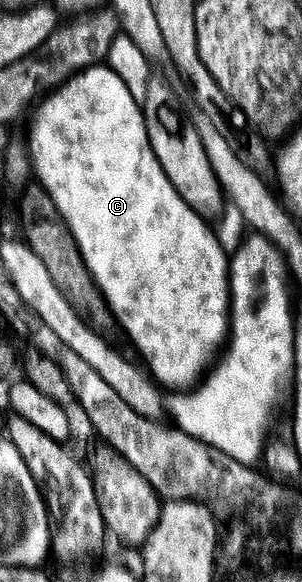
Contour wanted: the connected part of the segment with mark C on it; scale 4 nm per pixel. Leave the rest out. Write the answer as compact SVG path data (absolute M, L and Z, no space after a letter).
M88 67L76 73L71 79L65 80L65 85L41 107L40 114L37 115L36 122L32 125L30 161L34 166L35 176L36 173L40 176L37 177L39 184L43 185L44 190L54 199L58 211L64 217L65 223L70 227L70 231L74 235L74 239L78 243L78 247L82 251L82 255L86 259L94 279L98 283L98 287L104 292L108 306L112 309L112 314L116 316L117 321L120 322L120 328L124 330L127 340L129 342L133 341L136 344L137 351L144 356L145 362L143 361L143 364L150 370L151 376L165 390L188 391L213 368L218 354L225 348L226 342L230 337L230 310L232 308L230 257L220 246L219 236L215 232L211 233L208 230L211 229L209 222L205 221L203 217L199 217L182 200L178 195L178 191L174 191L170 179L166 179L166 171L162 171L162 167L150 147L150 139L146 131L144 110L141 102L134 95L130 95L126 83L122 83L120 76L111 67L103 67L104 69L94 68Z

